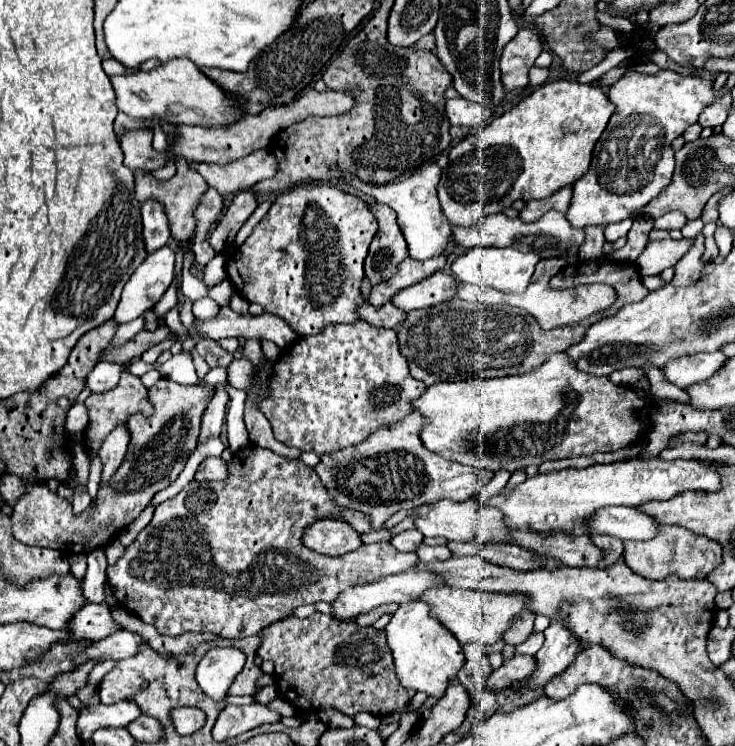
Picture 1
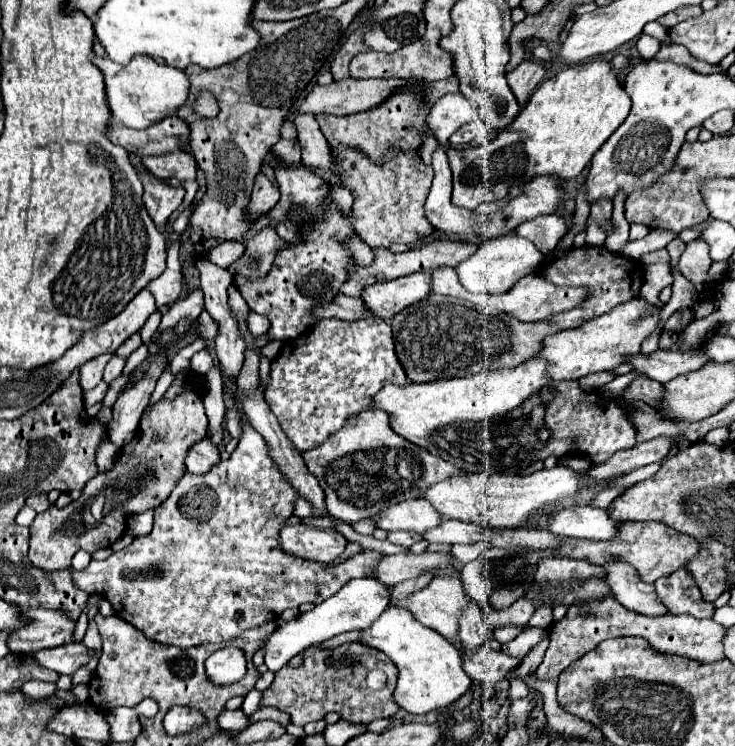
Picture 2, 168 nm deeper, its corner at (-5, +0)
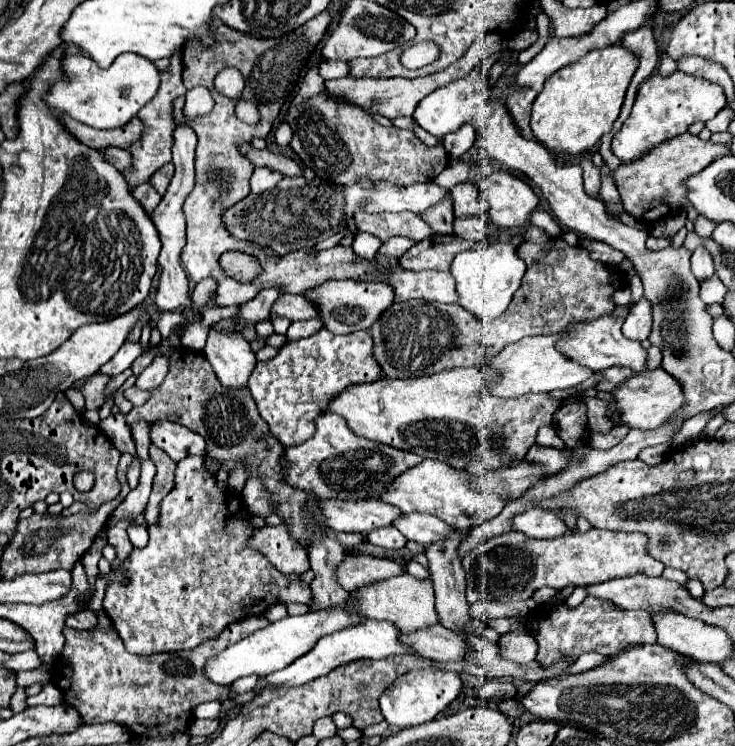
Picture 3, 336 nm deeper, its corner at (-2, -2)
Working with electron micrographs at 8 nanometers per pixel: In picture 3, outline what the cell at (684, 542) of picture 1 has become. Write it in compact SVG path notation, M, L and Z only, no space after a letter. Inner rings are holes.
M589 529L587 533L571 531L557 539L529 539L517 531L493 537L479 543L463 559L467 573L467 601L475 603L481 599L489 601L525 601L535 589L565 585L593 585L609 579L631 577L645 573L649 577L661 577L663 563L655 561L647 553L643 533L619 533Z

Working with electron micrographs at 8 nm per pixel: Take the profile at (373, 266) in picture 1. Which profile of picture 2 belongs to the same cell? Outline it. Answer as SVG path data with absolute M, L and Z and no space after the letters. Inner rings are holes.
M348 147L332 149L332 153L336 165L340 165L342 183L354 195L352 215L358 237L374 251L388 249L392 243L417 244L422 231L432 227L424 217L424 201L434 177L432 167L416 157L416 151L398 153L398 157L384 165L374 165L366 155Z

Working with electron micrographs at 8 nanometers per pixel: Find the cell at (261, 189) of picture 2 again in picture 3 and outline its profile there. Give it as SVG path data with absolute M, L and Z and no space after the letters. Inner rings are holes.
M257 167L251 177L251 191L255 195L261 195L265 191L271 191L281 179L283 179L283 175L279 171L269 171L267 167L263 167L263 169Z

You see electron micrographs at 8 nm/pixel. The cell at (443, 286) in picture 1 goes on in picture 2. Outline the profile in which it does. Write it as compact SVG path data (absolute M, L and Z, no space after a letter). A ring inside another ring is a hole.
M412 273L394 281L376 283L362 291L362 301L368 311L380 319L392 319L404 307L422 301L432 293L430 273Z

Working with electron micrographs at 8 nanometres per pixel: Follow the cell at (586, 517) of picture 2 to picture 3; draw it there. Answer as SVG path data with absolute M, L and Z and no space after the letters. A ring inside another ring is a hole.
M529 507L523 515L515 515L511 527L513 531L529 535L531 539L555 539L569 531L561 517L551 511L543 511L541 507Z

